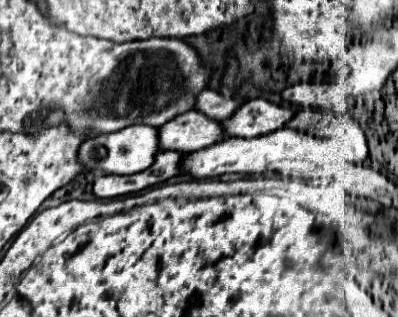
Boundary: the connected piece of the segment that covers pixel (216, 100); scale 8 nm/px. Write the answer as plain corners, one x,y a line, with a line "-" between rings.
206,89
198,95
196,101
196,109
202,111
204,115
212,117
212,119
228,119
228,115
232,115
232,111
236,111
236,107
240,107
240,103
244,103
242,99
226,99
224,95
220,95
214,89

